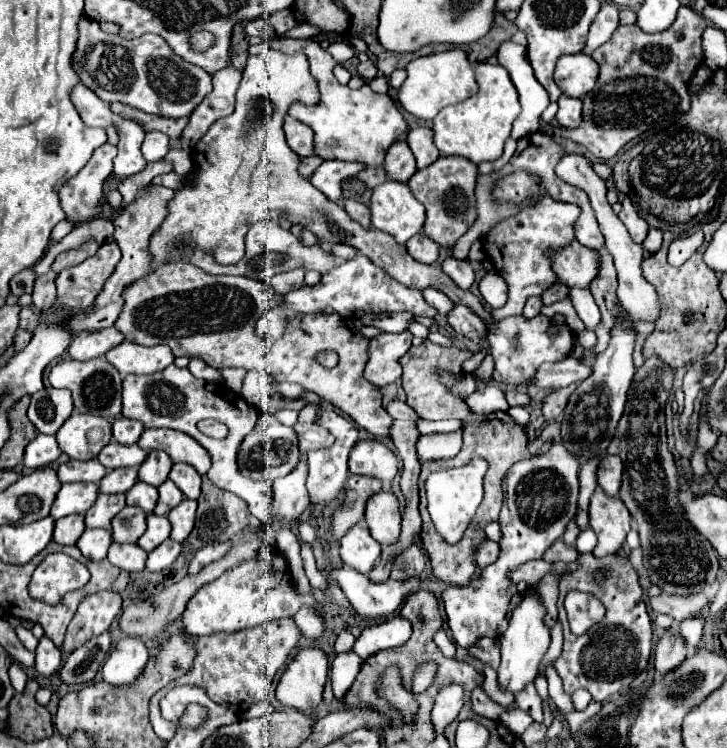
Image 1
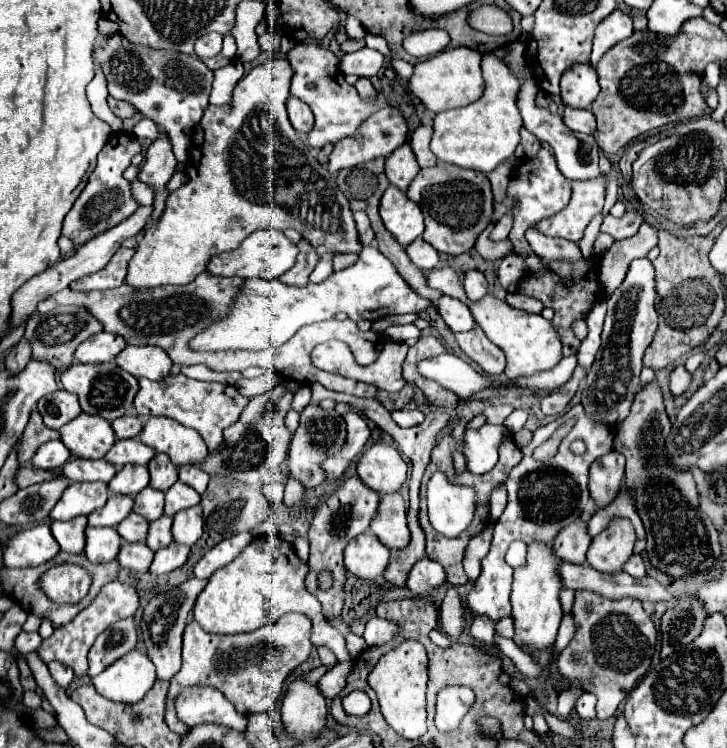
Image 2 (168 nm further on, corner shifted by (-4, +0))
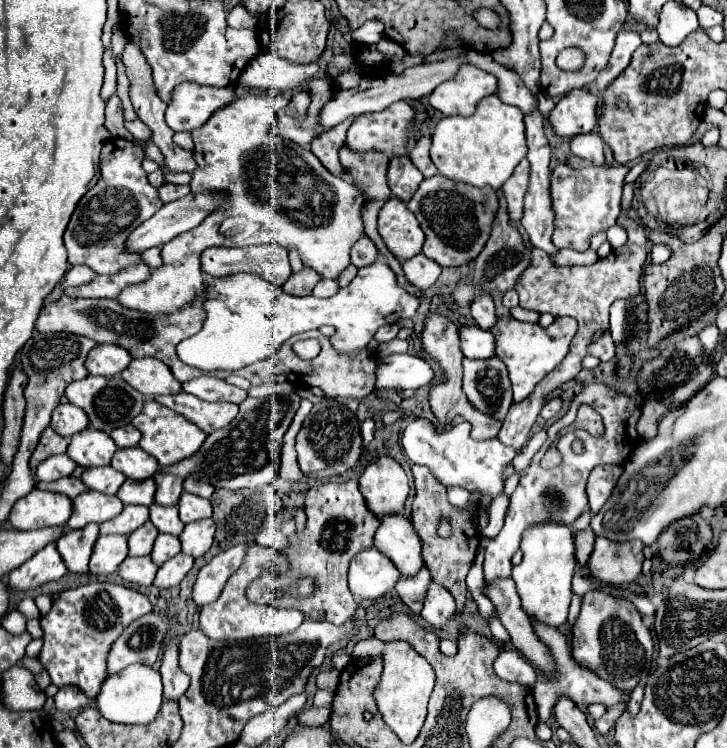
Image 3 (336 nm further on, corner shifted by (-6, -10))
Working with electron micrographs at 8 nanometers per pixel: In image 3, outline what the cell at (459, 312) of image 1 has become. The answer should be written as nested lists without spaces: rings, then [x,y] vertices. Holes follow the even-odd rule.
[[[496,356],[492,360],[464,358],[464,392],[474,408],[504,420],[512,404],[512,384],[506,364]]]

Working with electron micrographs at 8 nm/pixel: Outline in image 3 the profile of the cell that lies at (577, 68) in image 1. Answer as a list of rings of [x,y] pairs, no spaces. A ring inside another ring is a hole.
[[[574,88],[554,106],[548,120],[558,136],[572,138],[596,128],[596,108],[596,94],[592,94],[588,88]]]

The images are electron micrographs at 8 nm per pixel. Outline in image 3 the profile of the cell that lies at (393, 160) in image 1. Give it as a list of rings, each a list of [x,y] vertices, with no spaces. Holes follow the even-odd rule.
[[[394,156],[390,160],[388,184],[390,184],[392,194],[396,198],[400,198],[402,202],[408,202],[414,196],[414,192],[418,190],[422,180],[424,180],[424,176],[420,176],[420,172],[416,172],[416,168],[408,156]]]

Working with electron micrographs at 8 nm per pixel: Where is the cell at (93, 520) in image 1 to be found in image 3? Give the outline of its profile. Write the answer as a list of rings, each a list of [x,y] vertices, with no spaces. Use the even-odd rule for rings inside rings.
[[[124,506],[118,516],[100,524],[100,534],[132,534],[148,520],[146,506]]]

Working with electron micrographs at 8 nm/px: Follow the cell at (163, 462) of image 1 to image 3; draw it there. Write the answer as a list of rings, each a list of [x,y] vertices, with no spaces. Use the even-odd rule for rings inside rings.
[[[156,472],[156,502],[162,506],[174,506],[182,494],[182,480],[178,476]]]

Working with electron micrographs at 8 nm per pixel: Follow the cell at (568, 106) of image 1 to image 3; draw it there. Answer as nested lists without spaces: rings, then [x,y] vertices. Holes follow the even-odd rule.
[[[594,130],[594,132],[588,132],[588,134],[578,134],[570,140],[570,150],[574,156],[578,158],[584,158],[592,164],[602,164],[604,162],[604,142],[600,138],[600,134]]]

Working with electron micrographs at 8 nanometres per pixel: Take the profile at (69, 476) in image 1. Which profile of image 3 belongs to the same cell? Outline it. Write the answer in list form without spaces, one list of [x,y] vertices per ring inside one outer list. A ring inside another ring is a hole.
[[[102,466],[102,468],[86,468],[82,472],[82,482],[90,490],[98,490],[104,494],[116,494],[116,490],[122,486],[126,476],[112,466]]]

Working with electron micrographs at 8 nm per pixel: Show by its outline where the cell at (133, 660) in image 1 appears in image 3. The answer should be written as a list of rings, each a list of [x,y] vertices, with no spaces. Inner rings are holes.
[[[132,664],[124,672],[108,676],[96,696],[100,714],[116,724],[148,724],[156,718],[162,704],[162,682],[158,670],[142,664]]]

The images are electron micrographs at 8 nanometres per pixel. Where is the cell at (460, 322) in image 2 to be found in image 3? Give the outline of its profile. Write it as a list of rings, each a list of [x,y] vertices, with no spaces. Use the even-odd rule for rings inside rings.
[[[462,324],[460,330],[460,348],[468,358],[492,358],[494,356],[494,336],[492,332],[484,332],[476,328],[476,324]]]

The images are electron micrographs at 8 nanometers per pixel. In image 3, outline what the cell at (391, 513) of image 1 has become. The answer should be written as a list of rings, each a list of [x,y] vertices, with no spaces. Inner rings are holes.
[[[388,514],[380,518],[374,546],[386,554],[404,576],[414,576],[424,566],[420,556],[420,538],[412,520],[404,514]]]

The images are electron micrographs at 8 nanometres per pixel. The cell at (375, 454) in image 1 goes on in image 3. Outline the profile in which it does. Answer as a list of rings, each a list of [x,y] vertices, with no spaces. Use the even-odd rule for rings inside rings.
[[[380,456],[362,472],[360,492],[368,508],[382,516],[404,510],[410,486],[404,468],[392,456]]]

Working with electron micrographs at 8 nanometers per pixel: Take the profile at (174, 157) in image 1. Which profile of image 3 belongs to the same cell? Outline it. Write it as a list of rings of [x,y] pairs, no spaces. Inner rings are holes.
[[[184,82],[178,84],[172,90],[172,100],[168,102],[166,108],[166,124],[170,124],[172,130],[176,132],[192,132],[196,128],[200,128],[218,108],[230,104],[234,100],[234,90],[228,88],[216,88],[216,86],[202,86],[202,84],[192,84],[192,82]]]

